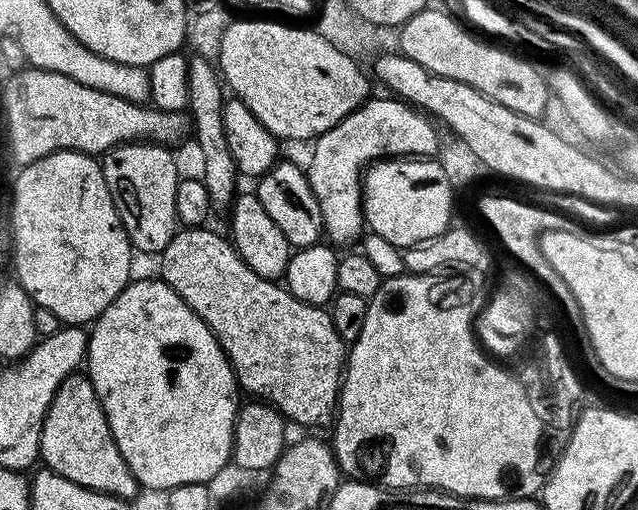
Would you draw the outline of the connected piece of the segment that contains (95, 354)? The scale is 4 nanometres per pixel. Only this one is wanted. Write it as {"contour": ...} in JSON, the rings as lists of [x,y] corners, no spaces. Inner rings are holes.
{"contour":[[[144,278],[141,282],[129,281],[127,288],[100,313],[95,322],[91,323],[88,336],[86,377],[94,384],[94,392],[102,404],[104,415],[110,424],[110,432],[118,444],[118,452],[122,452],[122,460],[126,460],[137,483],[150,490],[169,491],[182,484],[194,484],[195,482],[207,484],[224,465],[230,462],[238,409],[238,401],[236,402],[238,383],[236,374],[232,371],[232,365],[228,363],[228,357],[222,352],[218,340],[212,335],[208,325],[187,306],[182,300],[182,296],[178,296],[178,292],[174,292],[174,288],[170,288],[162,280],[153,278]]]}

